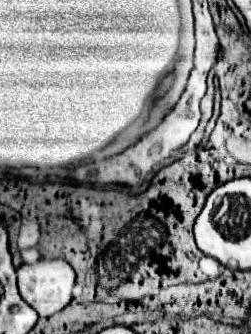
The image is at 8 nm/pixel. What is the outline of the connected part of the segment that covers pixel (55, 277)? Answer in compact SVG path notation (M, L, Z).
M39 259L37 263L23 263L17 267L17 283L21 297L41 315L51 317L53 313L65 309L71 301L71 289L75 285L75 271L65 259Z

